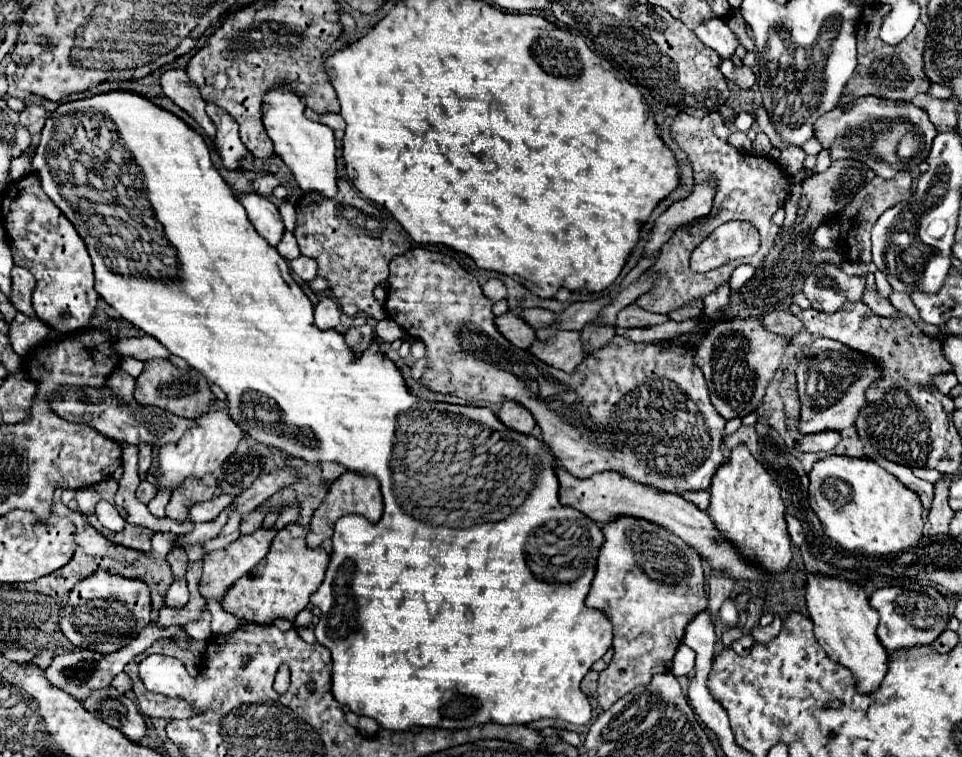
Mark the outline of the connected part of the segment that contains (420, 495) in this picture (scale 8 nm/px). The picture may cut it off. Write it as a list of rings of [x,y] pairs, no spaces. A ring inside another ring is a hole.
[[[112,90],[112,92],[102,92],[102,94],[94,94],[94,96],[90,96],[90,98],[82,98],[82,100],[72,100],[72,102],[62,102],[62,104],[60,104],[60,106],[58,106],[58,110],[54,110],[54,112],[52,112],[52,114],[50,114],[50,116],[48,116],[48,122],[46,122],[46,128],[44,128],[44,130],[42,130],[42,138],[40,138],[40,144],[38,144],[38,148],[36,148],[36,156],[34,156],[34,160],[32,160],[32,170],[34,170],[34,172],[36,172],[36,174],[40,174],[40,182],[42,182],[42,188],[44,188],[44,192],[46,192],[46,194],[48,194],[48,196],[50,196],[50,200],[52,200],[52,202],[54,202],[54,204],[56,204],[56,206],[58,206],[58,208],[60,208],[60,210],[62,210],[62,212],[64,212],[64,216],[66,216],[66,218],[68,218],[68,220],[70,220],[70,222],[72,222],[72,224],[74,224],[74,226],[76,226],[76,230],[78,230],[78,234],[80,234],[80,236],[82,236],[82,240],[84,240],[84,242],[86,242],[86,246],[88,246],[88,252],[90,252],[90,256],[92,256],[92,262],[94,262],[94,274],[96,274],[96,284],[94,284],[94,288],[96,288],[96,292],[98,292],[98,294],[100,294],[100,296],[102,296],[102,298],[104,298],[104,300],[106,300],[106,302],[108,302],[108,304],[110,304],[110,306],[112,306],[112,308],[114,308],[114,310],[116,310],[116,312],[118,312],[118,314],[120,314],[120,318],[124,318],[124,320],[126,320],[126,322],[130,322],[130,324],[132,324],[132,326],[136,326],[136,328],[140,328],[140,330],[142,330],[142,332],[144,332],[144,334],[150,334],[150,336],[154,336],[154,338],[156,338],[156,340],[158,340],[158,342],[162,342],[162,344],[164,344],[164,346],[166,346],[166,348],[168,348],[168,350],[170,350],[170,352],[172,352],[172,354],[174,354],[174,356],[180,356],[180,358],[184,358],[184,360],[186,360],[186,362],[188,362],[188,364],[190,364],[190,366],[192,366],[192,368],[196,368],[196,370],[198,370],[198,372],[200,372],[200,374],[204,374],[204,376],[206,376],[206,378],[208,378],[208,382],[214,382],[214,384],[218,384],[218,386],[220,386],[220,388],[222,388],[222,390],[224,390],[224,392],[226,392],[226,396],[228,396],[228,400],[226,400],[226,402],[228,402],[228,412],[230,412],[230,416],[232,416],[232,420],[234,420],[234,422],[236,422],[236,424],[238,424],[238,426],[240,426],[240,430],[242,430],[242,432],[246,432],[246,434],[248,434],[248,436],[250,436],[250,438],[254,438],[254,440],[256,440],[256,442],[260,442],[260,444],[268,444],[268,446],[274,446],[274,448],[278,448],[278,450],[282,450],[282,452],[286,452],[286,454],[288,454],[288,456],[296,456],[296,458],[302,458],[302,460],[306,460],[306,462],[312,462],[312,464],[320,464],[320,462],[336,462],[336,464],[342,464],[342,466],[344,466],[344,468],[346,468],[346,470],[352,470],[352,472],[356,472],[356,474],[366,474],[366,476],[374,476],[374,478],[378,478],[378,482],[380,482],[380,488],[382,488],[382,496],[384,496],[384,514],[382,514],[382,518],[380,518],[380,522],[376,522],[376,524],[372,524],[372,522],[369,522],[369,521],[368,521],[368,520],[367,520],[367,519],[366,519],[366,518],[362,518],[362,516],[360,516],[360,515],[358,515],[358,514],[349,514],[349,515],[346,515],[346,516],[342,516],[342,518],[340,518],[340,520],[338,520],[338,521],[337,521],[337,522],[336,522],[336,526],[334,526],[334,536],[332,536],[332,542],[334,542],[334,550],[332,550],[332,560],[330,560],[330,566],[328,566],[328,570],[326,570],[326,578],[324,578],[324,582],[322,582],[322,584],[320,584],[320,588],[318,588],[318,590],[316,590],[316,592],[314,592],[314,594],[312,594],[312,596],[310,596],[310,604],[314,604],[314,606],[318,606],[318,608],[320,608],[320,622],[318,622],[318,624],[316,624],[316,628],[314,628],[314,632],[316,632],[316,640],[318,640],[318,642],[320,642],[320,644],[322,644],[322,646],[326,646],[326,648],[328,648],[328,650],[330,650],[330,652],[332,652],[332,662],[334,662],[334,668],[332,668],[332,694],[334,694],[334,698],[336,698],[336,700],[338,700],[338,702],[340,702],[340,704],[346,704],[346,706],[348,706],[348,708],[350,708],[350,710],[352,710],[352,712],[354,712],[354,714],[360,714],[360,716],[370,716],[370,718],[374,718],[374,720],[376,720],[376,722],[378,722],[378,724],[380,724],[380,726],[382,726],[382,728],[386,728],[386,730],[408,730],[408,728],[412,728],[412,726],[432,726],[432,728],[446,728],[446,730],[458,730],[458,728],[472,728],[472,726],[480,726],[480,724],[486,724],[486,722],[496,722],[496,724],[528,724],[528,722],[534,722],[534,721],[536,721],[536,720],[540,720],[540,718],[560,718],[560,720],[562,720],[562,721],[564,721],[564,722],[569,722],[569,723],[570,723],[570,724],[576,724],[576,726],[582,726],[582,725],[586,725],[586,724],[590,724],[590,723],[591,723],[591,721],[592,721],[592,720],[593,720],[593,715],[592,715],[592,710],[593,710],[593,709],[592,709],[592,706],[591,706],[591,705],[590,705],[590,702],[589,702],[589,699],[588,699],[588,698],[586,698],[586,694],[584,694],[584,692],[582,692],[582,690],[580,690],[580,682],[582,682],[582,678],[584,678],[584,676],[586,676],[586,672],[588,672],[588,670],[590,670],[590,668],[592,668],[592,664],[594,664],[594,662],[596,662],[596,660],[600,660],[600,658],[602,658],[602,656],[604,656],[604,654],[606,654],[606,650],[608,650],[608,648],[610,648],[610,646],[612,646],[612,622],[610,622],[610,618],[608,618],[608,616],[606,616],[606,614],[604,614],[604,612],[602,612],[602,610],[596,610],[596,608],[588,608],[588,606],[586,606],[586,604],[584,604],[584,600],[586,600],[586,594],[588,594],[588,590],[590,590],[590,584],[592,584],[592,580],[594,580],[594,574],[596,574],[596,560],[598,560],[598,552],[600,552],[600,546],[602,546],[602,542],[604,542],[604,534],[602,534],[602,528],[600,528],[600,526],[598,526],[598,524],[596,524],[596,522],[592,522],[592,518],[588,518],[588,516],[586,516],[586,514],[582,514],[582,512],[580,512],[580,510],[576,510],[576,508],[572,508],[572,506],[564,506],[564,504],[562,504],[562,502],[560,502],[560,498],[558,498],[558,490],[560,490],[560,482],[558,482],[558,474],[556,474],[556,464],[558,464],[558,462],[556,462],[556,456],[554,456],[554,454],[550,454],[550,450],[548,450],[548,446],[544,446],[544,442],[540,442],[540,440],[538,440],[538,438],[536,438],[536,436],[530,436],[530,434],[516,434],[516,430],[508,430],[508,428],[506,428],[506,426],[504,426],[504,424],[502,424],[502,422],[500,422],[500,418],[496,418],[496,414],[494,414],[494,412],[492,412],[492,410],[490,410],[490,408],[482,408],[482,406],[462,406],[462,404],[448,404],[448,402],[428,402],[428,400],[422,400],[422,398],[418,398],[418,396],[414,396],[414,394],[412,394],[412,392],[410,392],[410,388],[408,388],[408,384],[406,384],[406,380],[404,380],[404,374],[402,374],[402,370],[400,370],[400,368],[398,368],[398,366],[396,366],[396,362],[394,362],[394,360],[390,360],[390,358],[388,358],[388,356],[386,356],[386,354],[384,354],[384,352],[382,352],[382,342],[380,342],[380,340],[378,340],[378,338],[372,338],[372,342],[370,342],[370,346],[368,346],[368,348],[366,348],[366,350],[364,350],[364,352],[362,352],[362,354],[356,354],[356,352],[354,352],[354,350],[352,350],[352,348],[350,348],[350,346],[348,346],[348,344],[346,344],[346,340],[344,340],[344,334],[340,334],[340,332],[336,332],[336,330],[318,330],[318,328],[316,328],[316,324],[314,324],[314,316],[312,316],[312,302],[310,302],[310,298],[308,298],[308,296],[306,296],[306,294],[304,294],[304,290],[302,290],[302,288],[300,288],[300,286],[298,286],[298,282],[292,282],[292,284],[286,284],[286,282],[284,282],[284,278],[282,278],[282,274],[280,274],[280,270],[278,270],[278,258],[282,258],[282,256],[280,256],[280,254],[278,254],[278,250],[276,250],[276,248],[274,248],[274,246],[270,246],[270,244],[268,244],[268,242],[266,242],[266,240],[264,240],[264,238],[262,238],[262,236],[260,236],[260,234],[258,234],[258,232],[256,232],[256,230],[254,230],[254,226],[252,226],[252,224],[250,224],[250,220],[248,220],[248,216],[246,216],[246,210],[244,210],[244,206],[242,206],[242,204],[240,204],[240,200],[238,200],[238,198],[236,198],[236,194],[234,194],[234,192],[232,192],[232,188],[230,188],[230,186],[228,186],[228,184],[226,184],[226,180],[224,180],[224,178],[222,178],[222,176],[220,176],[220,172],[218,172],[218,170],[216,170],[216,168],[214,168],[214,164],[212,164],[212,160],[210,160],[210,150],[208,150],[208,146],[206,146],[206,142],[204,142],[204,138],[202,138],[202,136],[200,136],[200,134],[198,134],[198,132],[196,132],[196,130],[192,130],[192,128],[190,128],[190,126],[188,126],[188,124],[186,124],[186,122],[184,122],[184,120],[182,120],[182,118],[178,118],[178,116],[176,116],[176,114],[172,114],[172,112],[168,112],[168,110],[164,110],[164,108],[160,108],[160,106],[156,106],[156,104],[154,104],[154,102],[152,102],[152,100],[148,100],[148,98],[146,98],[146,96],[142,96],[142,94],[138,94],[138,92],[134,92],[134,90]],[[112,186],[132,186],[132,206],[128,206],[128,202],[124,202],[124,206],[108,206],[108,204],[114,204],[114,190],[112,190]],[[144,210],[156,210],[156,218],[160,218],[160,224],[162,224],[162,228],[164,228],[164,234],[168,234],[168,238],[166,238],[166,236],[164,236],[164,234],[162,234],[162,240],[158,240],[158,234],[156,234],[156,228],[152,228],[152,226],[150,226],[150,222],[148,222],[148,226],[144,226],[144,222],[142,222],[142,220],[144,220]],[[116,222],[124,222],[124,230],[120,230],[120,232],[116,232]],[[174,262],[180,262],[180,270],[178,270],[178,276],[156,276],[156,274],[154,274],[154,276],[152,276],[152,274],[150,274],[150,268],[152,268],[152,266],[174,266]]]

